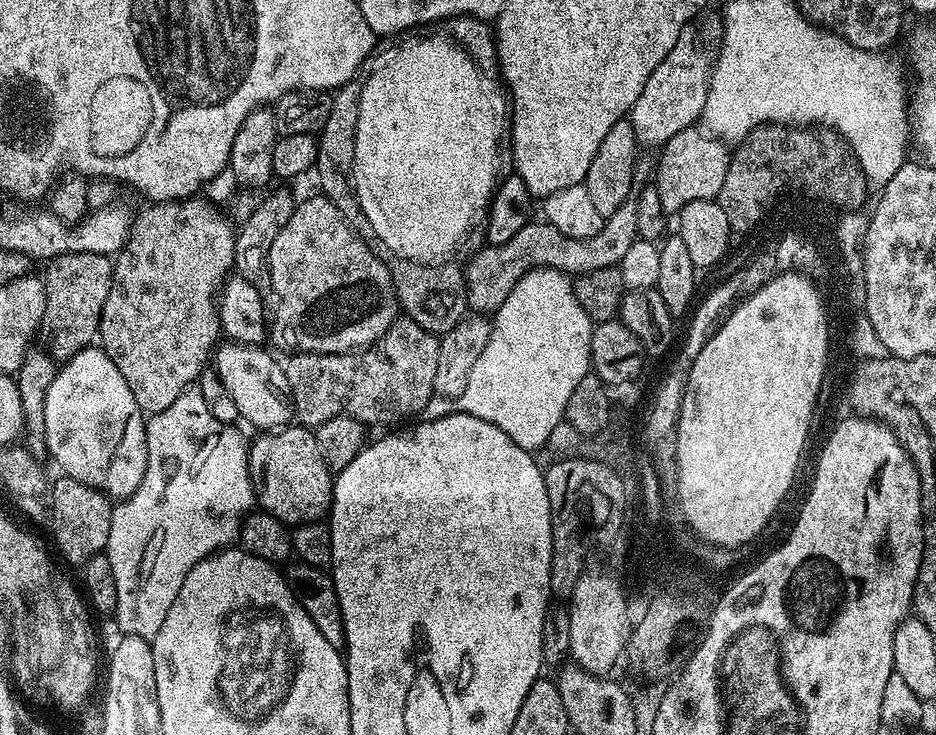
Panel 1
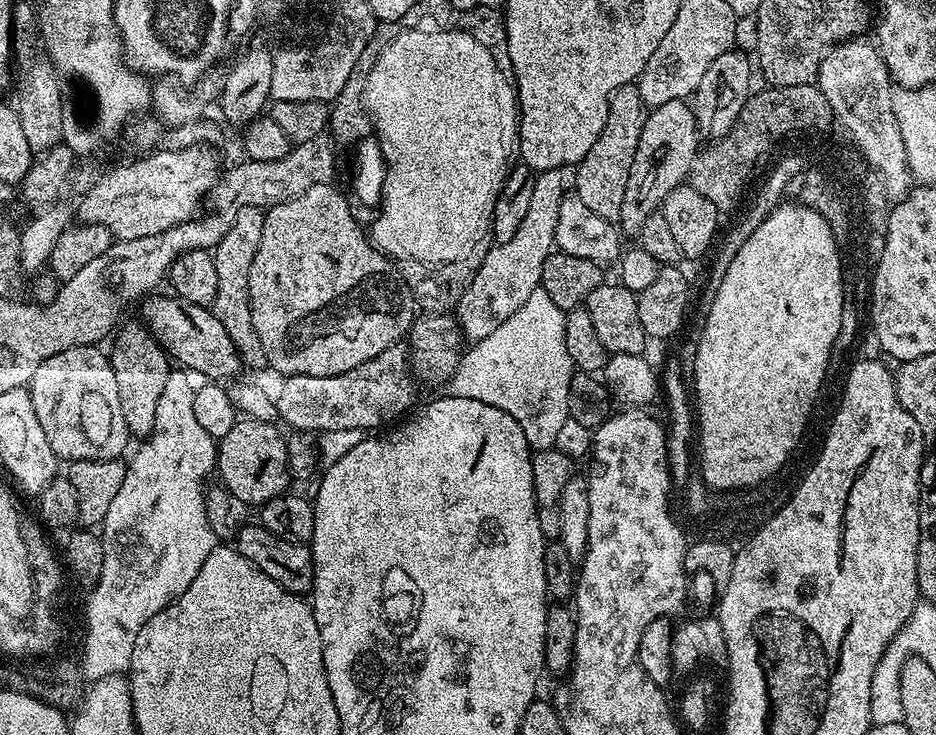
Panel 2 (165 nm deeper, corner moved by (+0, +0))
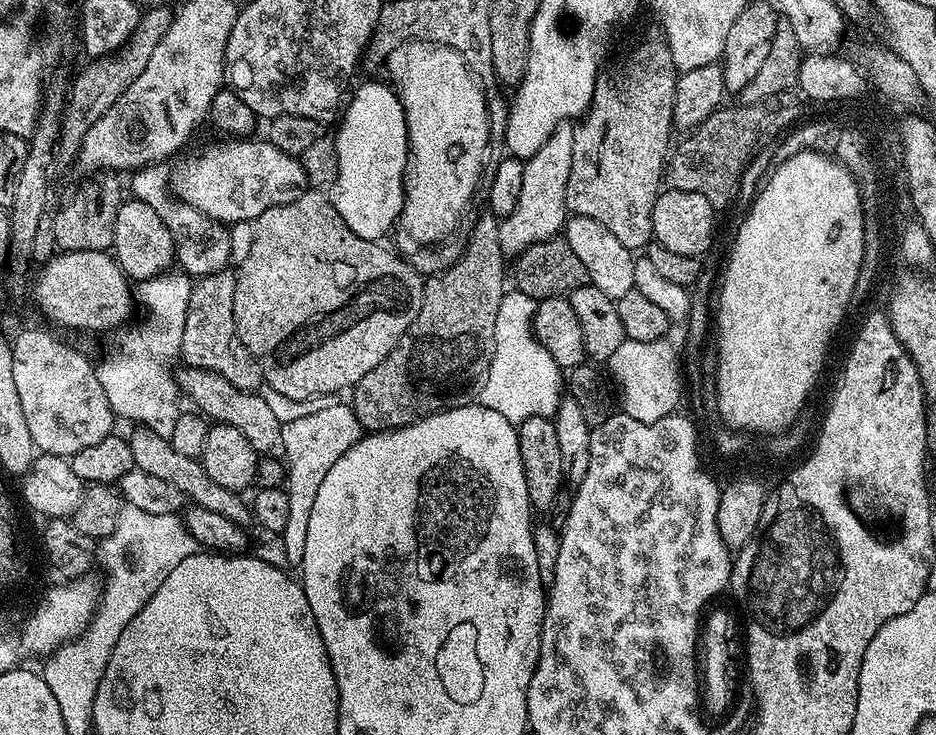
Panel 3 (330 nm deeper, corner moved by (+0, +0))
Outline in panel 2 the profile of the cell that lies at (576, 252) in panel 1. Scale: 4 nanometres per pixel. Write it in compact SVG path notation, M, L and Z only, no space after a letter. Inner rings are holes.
M688 100L666 102L666 106L648 112L642 126L642 138L638 138L638 150L634 150L634 162L630 162L626 198L622 198L618 227L625 237L635 237L640 233L646 218L661 211L666 194L689 179L701 144L702 137L696 131L696 119Z

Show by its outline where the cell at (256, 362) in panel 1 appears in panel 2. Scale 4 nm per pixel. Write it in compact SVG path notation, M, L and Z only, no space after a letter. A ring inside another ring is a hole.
M172 294L156 295L149 295L139 305L139 319L169 357L175 363L177 360L180 363L177 365L183 366L187 371L197 372L205 381L235 381L239 377L236 375L242 372L240 354L236 351L234 342L230 342L230 334L226 334L222 322L218 322L211 307L194 306Z

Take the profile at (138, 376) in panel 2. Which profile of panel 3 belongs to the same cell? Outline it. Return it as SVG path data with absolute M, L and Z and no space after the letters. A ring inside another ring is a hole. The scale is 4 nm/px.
M136 426L133 429L132 436L129 435L127 441L133 465L137 469L145 471L148 475L162 478L163 482L170 483L180 490L195 507L214 510L214 514L222 514L241 526L247 525L247 520L250 520L249 505L245 501L243 504L237 493L226 490L226 486L218 486L218 482L210 479L203 463L197 457L178 454L165 437L154 434L149 428Z

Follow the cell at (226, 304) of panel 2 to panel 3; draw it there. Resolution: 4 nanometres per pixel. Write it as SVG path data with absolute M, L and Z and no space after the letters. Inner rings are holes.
M235 271L216 272L213 276L199 277L190 290L190 302L184 319L184 329L178 341L178 356L190 368L210 370L238 390L256 392L264 384L264 375L258 362L242 346L234 326Z

